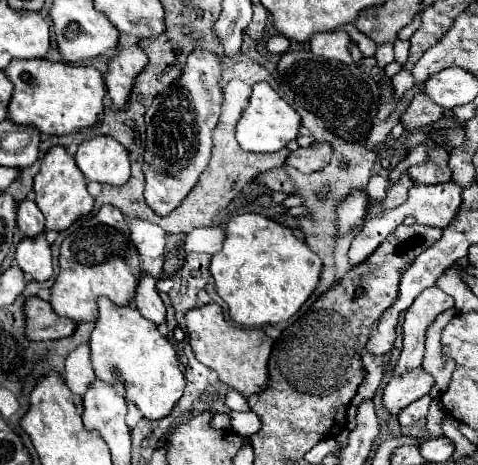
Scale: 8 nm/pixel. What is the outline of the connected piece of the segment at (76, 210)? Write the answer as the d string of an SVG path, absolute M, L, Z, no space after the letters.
M53 147L49 153L43 157L41 171L35 175L35 185L37 193L37 207L45 215L45 231L65 231L71 227L79 217L89 215L93 211L93 197L87 191L87 179L85 175L77 169L75 159L67 153L65 147Z

